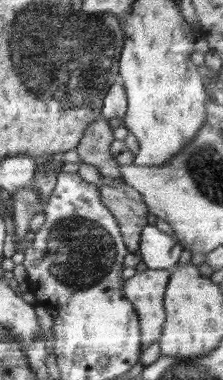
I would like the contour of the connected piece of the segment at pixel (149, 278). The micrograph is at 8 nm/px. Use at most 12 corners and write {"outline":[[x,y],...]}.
{"outline":[[167,269],[137,272],[124,284],[142,324],[142,348],[161,339]]}

